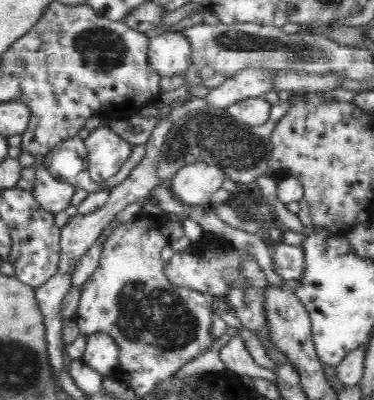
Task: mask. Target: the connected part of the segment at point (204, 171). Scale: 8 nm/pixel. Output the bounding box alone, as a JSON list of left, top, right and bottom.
[167,160,228,206]

